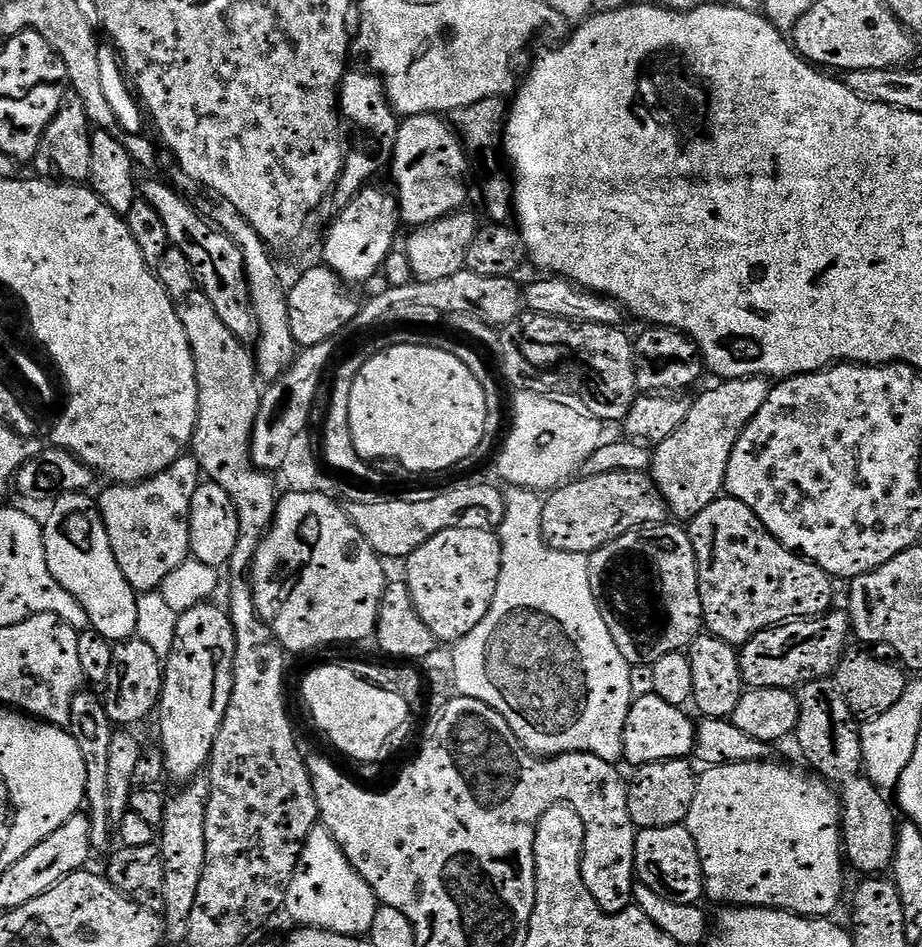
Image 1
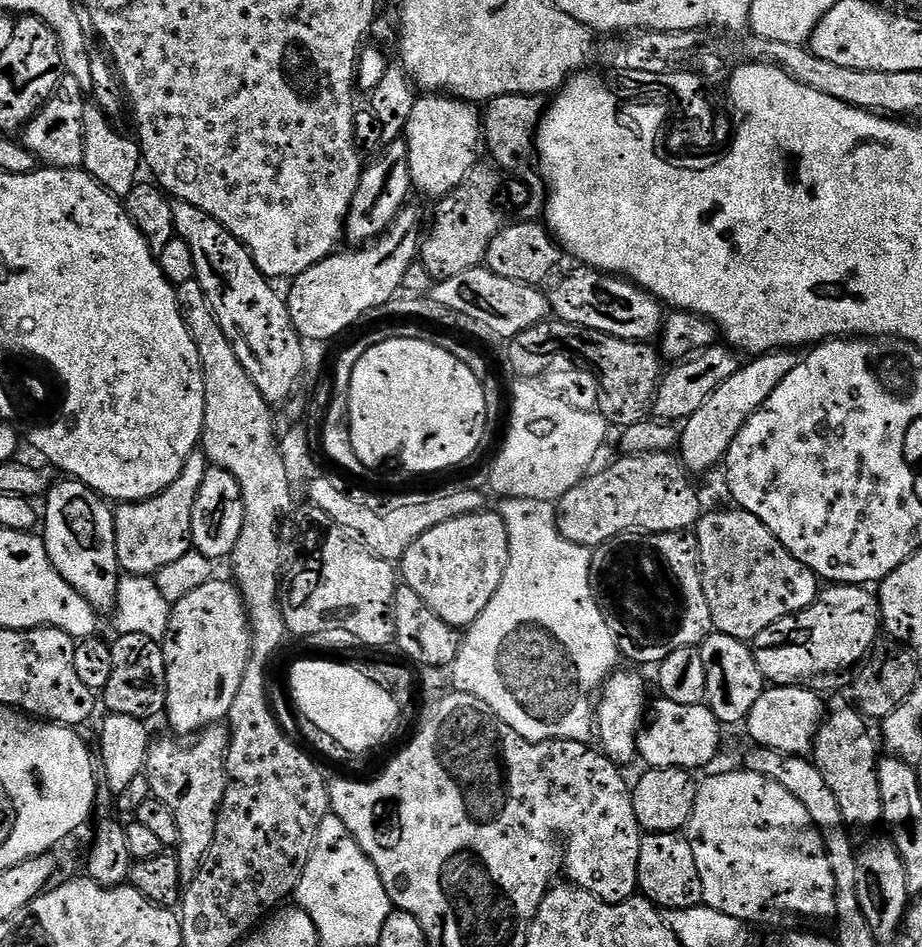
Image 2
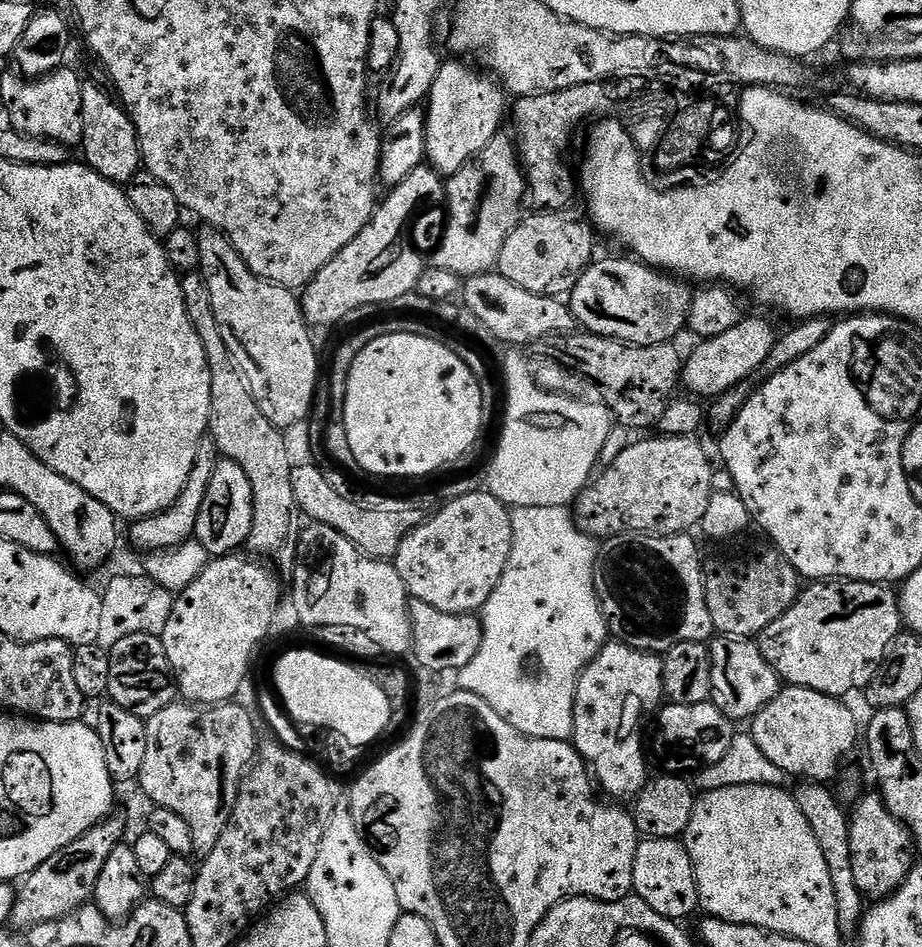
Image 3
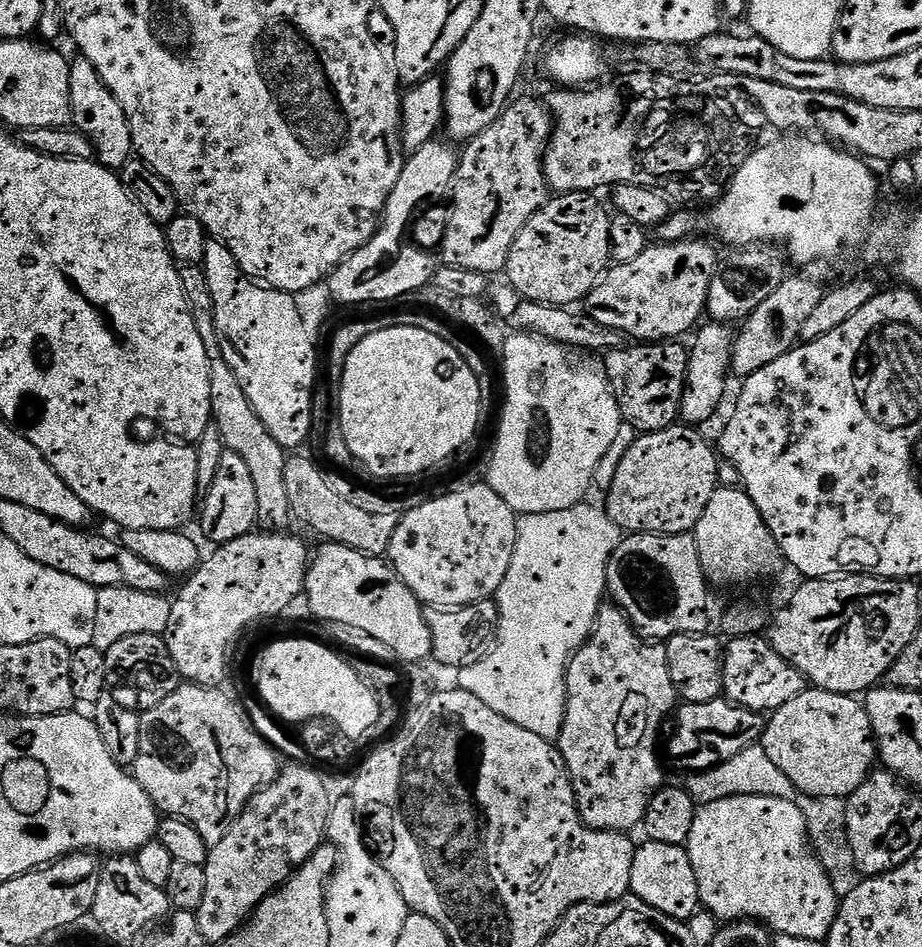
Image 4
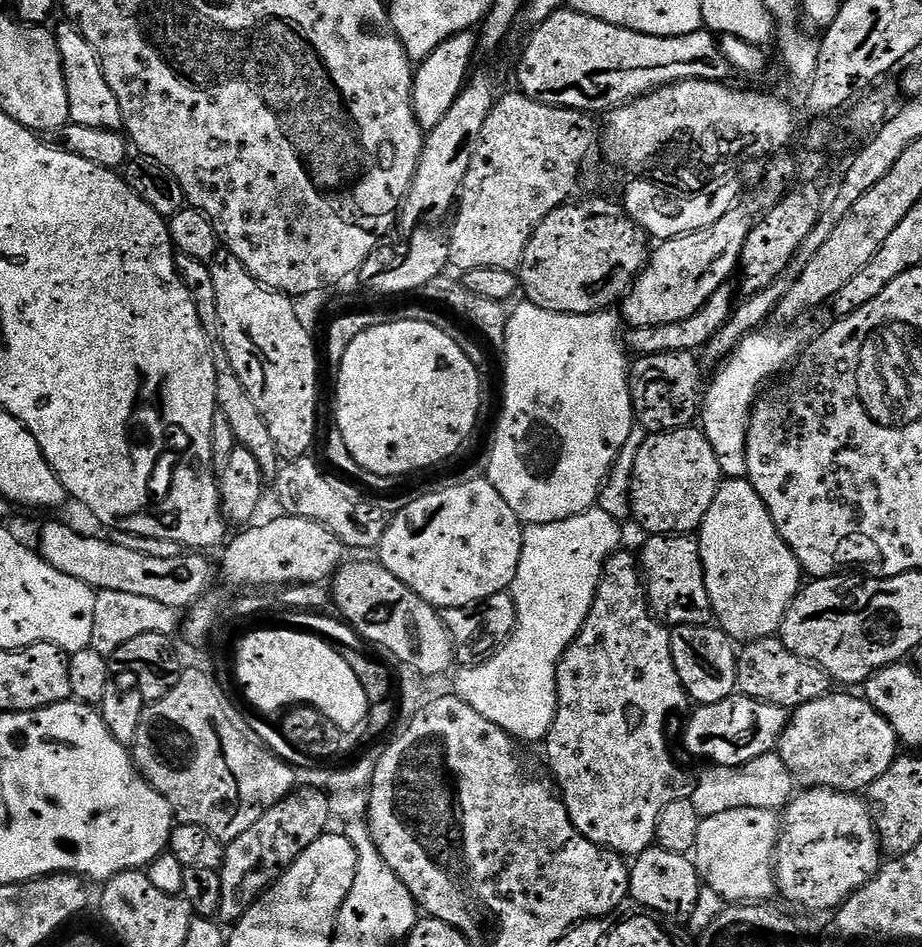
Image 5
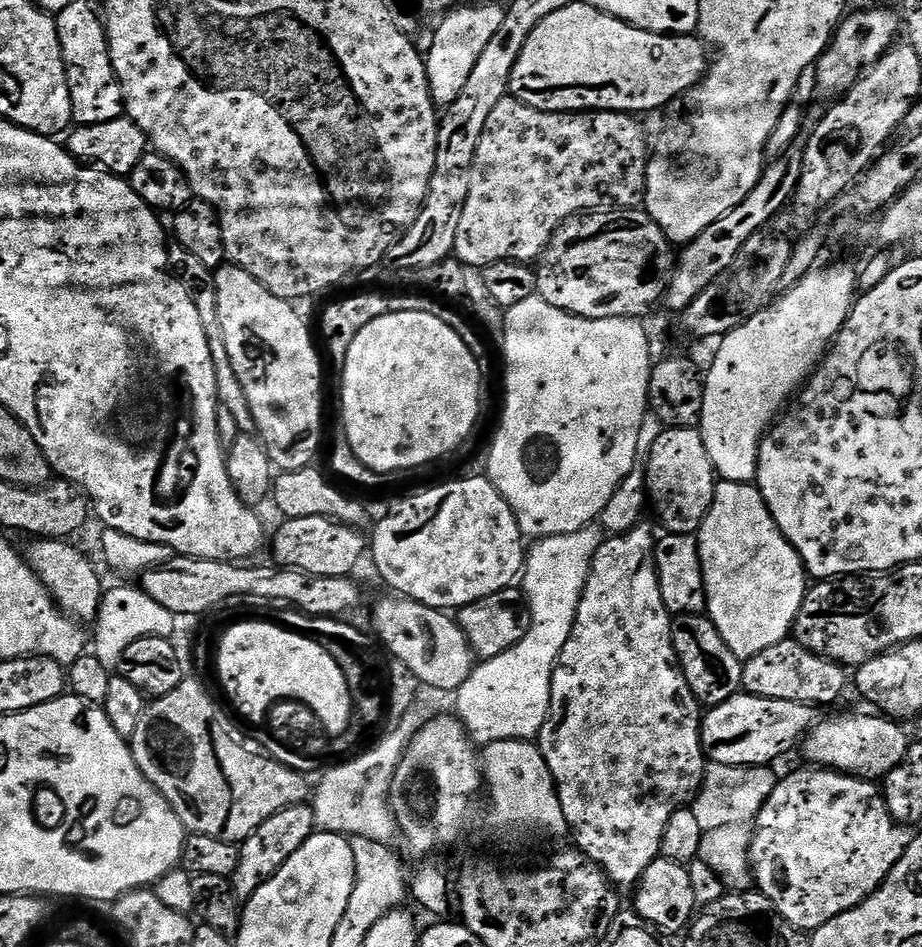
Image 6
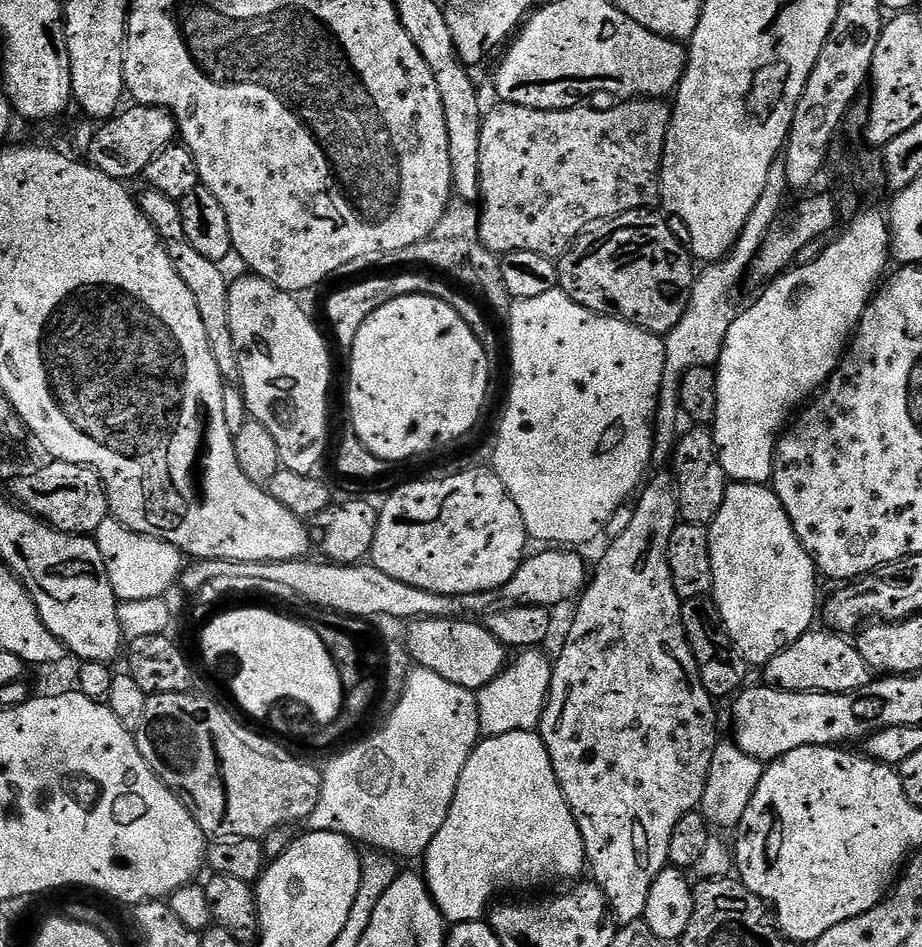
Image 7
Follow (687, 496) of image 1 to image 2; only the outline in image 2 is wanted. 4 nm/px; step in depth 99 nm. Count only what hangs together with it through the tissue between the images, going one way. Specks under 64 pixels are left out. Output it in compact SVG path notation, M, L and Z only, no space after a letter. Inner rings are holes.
M796 350L767 352L764 356L749 359L736 371L734 378L726 378L726 382L722 382L722 386L718 386L718 390L714 390L714 394L710 394L710 398L706 398L698 410L694 410L690 419L683 421L678 455L689 473L708 472L723 461L734 438L738 438L738 430L742 430L742 426L746 426L748 419L762 407L766 398L778 390L782 378L786 378L786 374L790 374L801 359L801 353Z

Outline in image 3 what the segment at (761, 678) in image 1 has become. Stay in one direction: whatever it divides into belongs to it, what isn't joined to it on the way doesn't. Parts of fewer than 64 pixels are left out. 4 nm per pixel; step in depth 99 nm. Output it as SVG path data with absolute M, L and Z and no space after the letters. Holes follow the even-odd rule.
M826 580L812 582L801 591L800 596L766 630L760 633L758 643L762 650L762 658L770 662L770 666L785 685L806 690L818 690L827 696L847 697L847 692L855 688L863 689L880 668L890 642L902 630L900 601L897 593L886 584L871 584L861 580Z

